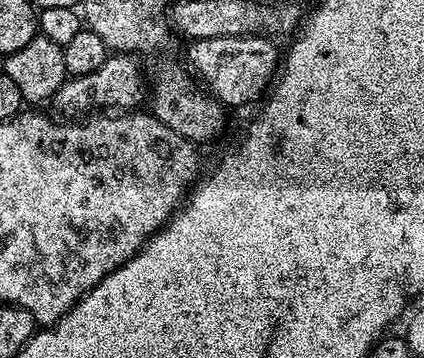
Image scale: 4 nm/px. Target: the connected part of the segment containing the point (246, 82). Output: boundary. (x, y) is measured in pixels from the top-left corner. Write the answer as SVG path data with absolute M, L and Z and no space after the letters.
M226 35L214 39L198 39L189 44L187 64L198 78L199 84L221 105L231 107L231 105L248 105L256 100L259 102L269 92L278 73L276 45L267 39L272 40L264 35L246 37Z

